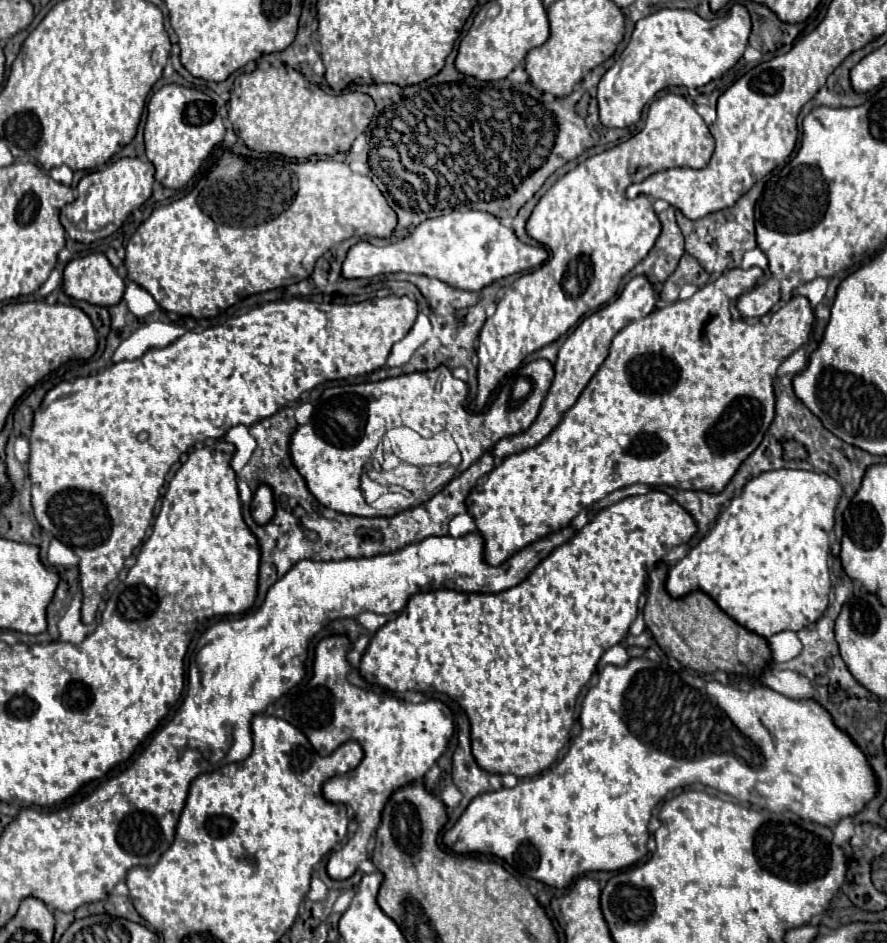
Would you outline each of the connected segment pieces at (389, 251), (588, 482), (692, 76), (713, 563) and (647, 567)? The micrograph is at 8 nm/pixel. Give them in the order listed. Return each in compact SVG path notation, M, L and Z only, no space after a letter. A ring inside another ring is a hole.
M464 211L464 213L448 213L434 219L426 219L420 223L406 239L376 247L368 241L360 241L350 247L342 275L346 279L356 277L374 277L382 273L418 273L436 277L446 281L458 289L480 291L482 287L528 269L542 265L548 259L548 251L544 247L532 247L522 243L510 227L504 227L498 217L486 211Z
M750 267L750 269L730 269L726 273L722 273L720 279L716 279L716 283L708 283L704 287L700 287L690 299L686 301L674 301L672 305L664 307L664 309L654 309L648 317L640 319L640 321L632 321L628 323L614 339L610 345L610 353L606 357L606 361L600 365L598 373L592 377L592 381L586 385L586 389L582 391L582 395L578 397L578 401L566 411L564 419L560 421L560 425L536 447L526 449L522 453L510 455L502 461L500 467L492 469L492 473L488 473L488 479L480 485L480 489L472 491L468 495L468 511L474 515L476 525L480 535L486 541L486 549L484 549L484 559L490 565L500 565L506 559L510 559L510 555L514 555L516 551L520 551L522 547L538 541L538 537L546 537L552 531L558 531L566 525L570 525L570 521L588 505L604 499L608 493L622 489L626 485L634 485L634 483L642 483L642 485L670 485L676 489L698 489L698 491L708 491L708 493L720 493L726 483L732 479L732 475L736 473L736 469L740 467L740 463L758 447L758 443L762 441L764 433L768 431L772 419L774 419L774 377L778 367L782 365L782 361L786 357L790 357L796 349L800 349L812 331L812 323L814 323L814 311L810 307L810 301L802 295L796 295L796 299L790 299L782 309L778 309L776 313L772 313L770 323L762 325L762 323L744 323L744 321L734 321L732 313L730 313L730 299L724 291L732 291L732 293L742 293L742 287L754 287L756 279L762 277L762 269L760 267Z
M734 5L726 17L710 21L686 9L660 9L640 19L634 27L630 43L598 83L596 99L600 107L600 123L604 127L628 127L640 119L642 107L648 101L652 101L660 89L670 85L702 87L712 79L722 77L744 55L744 49L748 47L748 37L750 37L750 15L744 5Z
M778 469L750 479L742 493L718 515L716 525L708 535L668 571L668 593L674 599L680 599L694 591L702 591L710 595L736 623L766 639L786 629L800 631L816 623L828 607L828 593L832 587L828 551L834 529L834 509L840 495L842 485L838 481L814 471Z
M650 491L646 495L626 497L618 503L602 509L570 541L556 547L542 563L538 563L538 567L528 575L528 579L524 579L520 585L516 585L512 589L506 589L502 593L460 593L460 591L454 591L454 589L438 589L438 591L418 593L418 595L410 597L404 611L394 621L388 621L384 627L380 627L376 631L376 635L372 637L368 651L364 653L364 657L360 661L360 675L370 685L378 683L378 685L388 687L388 689L398 691L398 693L404 693L404 691L440 691L440 693L450 695L454 701L458 701L458 705L466 711L466 715L470 719L472 753L474 753L478 765L484 771L498 773L498 775L514 773L520 779L530 777L530 775L538 775L556 761L560 749L568 743L570 731L572 731L572 725L574 725L576 699L578 699L582 687L590 681L598 659L602 657L602 653L606 649L610 649L612 645L622 643L624 637L628 635L628 627L638 615L638 599L646 589L648 573L674 547L678 547L682 543L690 543L690 539L696 535L696 531L698 531L698 527L696 527L692 515L684 507L680 507L664 491Z

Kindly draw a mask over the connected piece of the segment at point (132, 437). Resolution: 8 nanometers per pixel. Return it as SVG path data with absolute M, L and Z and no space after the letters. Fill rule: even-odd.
M388 295L384 299L362 301L362 303L354 304L312 303L312 301L304 301L304 299L294 297L294 299L288 299L288 301L274 301L274 303L264 303L262 307L254 307L252 311L248 311L248 313L236 317L236 319L230 319L230 325L210 327L210 329L206 329L202 333L188 331L180 339L170 343L168 347L150 349L144 357L140 357L136 361L114 363L112 367L107 367L106 371L100 373L100 375L80 377L76 381L64 381L64 383L58 383L56 387L52 387L46 393L40 409L34 413L34 425L32 425L32 435L30 435L28 471L30 471L30 479L32 479L32 507L34 507L36 521L46 531L50 531L56 539L60 539L64 545L72 547L74 553L80 557L80 585L82 585L82 593L84 593L82 621L84 623L94 623L98 607L102 603L102 597L90 597L90 595L102 595L106 591L108 583L114 581L118 577L118 573L122 571L124 561L132 555L134 547L140 545L142 539L146 537L146 529L150 527L154 505L156 505L156 501L160 497L160 489L162 489L162 485L166 481L166 475L168 475L170 467L180 459L182 453L186 453L190 447L194 447L198 443L198 439L202 443L206 439L218 439L234 425L250 427L250 425L258 423L260 419L266 419L266 417L274 415L282 407L294 403L304 391L310 391L310 389L314 389L316 385L320 385L324 381L366 375L366 373L372 373L372 371L384 367L392 345L396 341L400 341L410 331L410 327L416 321L416 315L418 315L416 301L408 299L406 295L402 295L402 297ZM140 431L148 431L150 433L148 441L144 441L144 443L138 441L138 433Z

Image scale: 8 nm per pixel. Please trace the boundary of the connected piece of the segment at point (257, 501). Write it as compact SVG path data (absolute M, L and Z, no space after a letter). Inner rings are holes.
M262 483L254 493L252 517L256 519L256 523L262 523L262 525L274 517L274 495L266 483Z

